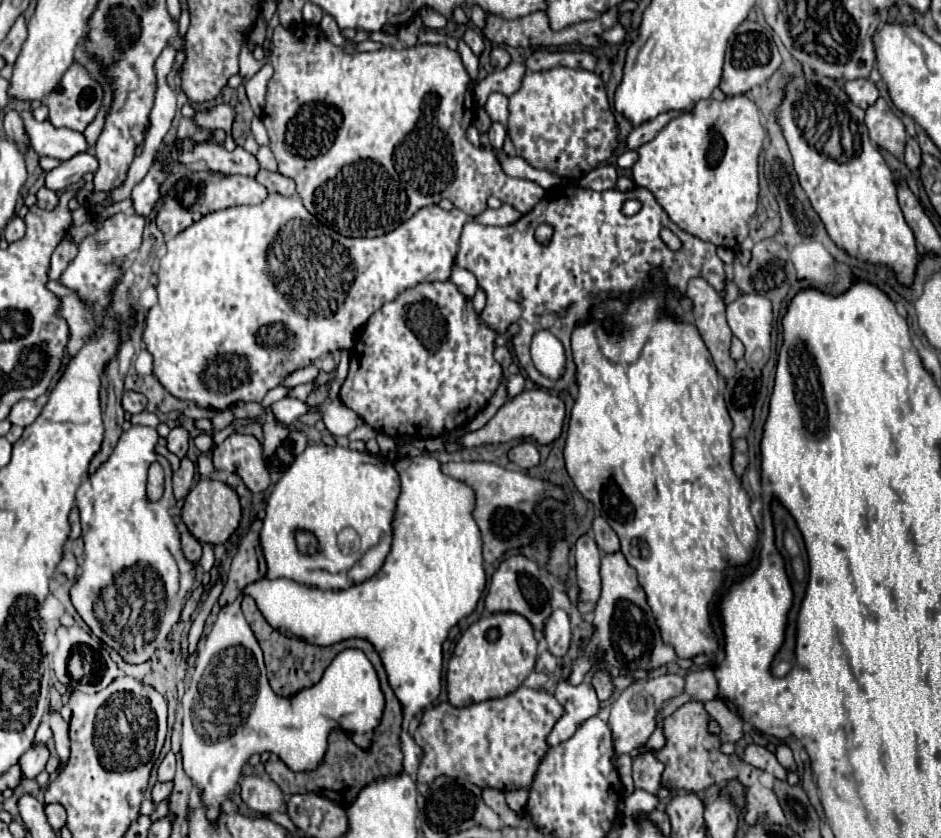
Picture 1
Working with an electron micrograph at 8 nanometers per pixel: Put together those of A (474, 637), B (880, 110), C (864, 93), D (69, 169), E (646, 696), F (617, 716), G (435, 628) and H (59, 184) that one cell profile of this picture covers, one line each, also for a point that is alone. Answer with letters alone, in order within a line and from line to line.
A
B
C
D H
E F
G

